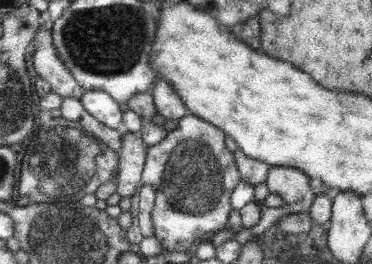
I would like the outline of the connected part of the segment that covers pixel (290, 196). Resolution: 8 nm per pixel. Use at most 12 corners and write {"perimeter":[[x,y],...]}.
{"perimeter":[[269,167],[264,183],[270,193],[298,203],[309,190],[303,171]]}

